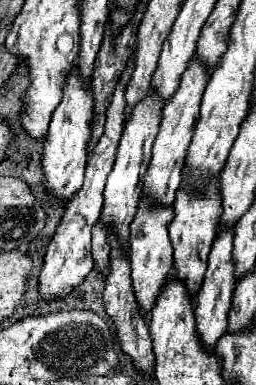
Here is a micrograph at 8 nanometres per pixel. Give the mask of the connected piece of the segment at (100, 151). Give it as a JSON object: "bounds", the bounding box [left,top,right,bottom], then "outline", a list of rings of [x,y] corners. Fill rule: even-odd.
{"bounds":[40,54,136,300],"outline":[[[136,54],[130,56],[130,60],[126,62],[126,70],[122,72],[116,90],[114,90],[114,98],[112,104],[106,112],[106,128],[104,134],[100,136],[94,152],[88,158],[88,166],[86,166],[86,178],[82,188],[72,196],[70,204],[66,204],[66,212],[62,222],[56,228],[54,238],[48,244],[46,256],[44,256],[44,268],[40,270],[40,294],[46,300],[52,298],[60,298],[72,292],[72,288],[76,288],[78,284],[84,282],[84,278],[88,276],[88,272],[94,268],[94,260],[92,260],[92,228],[100,222],[100,214],[102,214],[102,204],[104,204],[104,186],[106,186],[106,178],[112,170],[112,164],[116,160],[116,150],[118,150],[118,142],[122,136],[122,128],[124,128],[124,120],[126,120],[126,82],[130,80],[130,72],[134,72],[134,58]]]}

